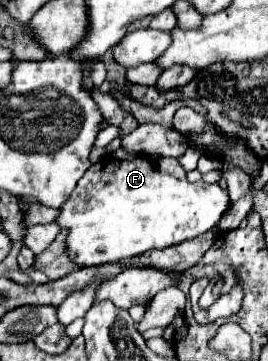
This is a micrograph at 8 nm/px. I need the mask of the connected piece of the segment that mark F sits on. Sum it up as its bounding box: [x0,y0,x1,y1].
[57,148,229,266]

